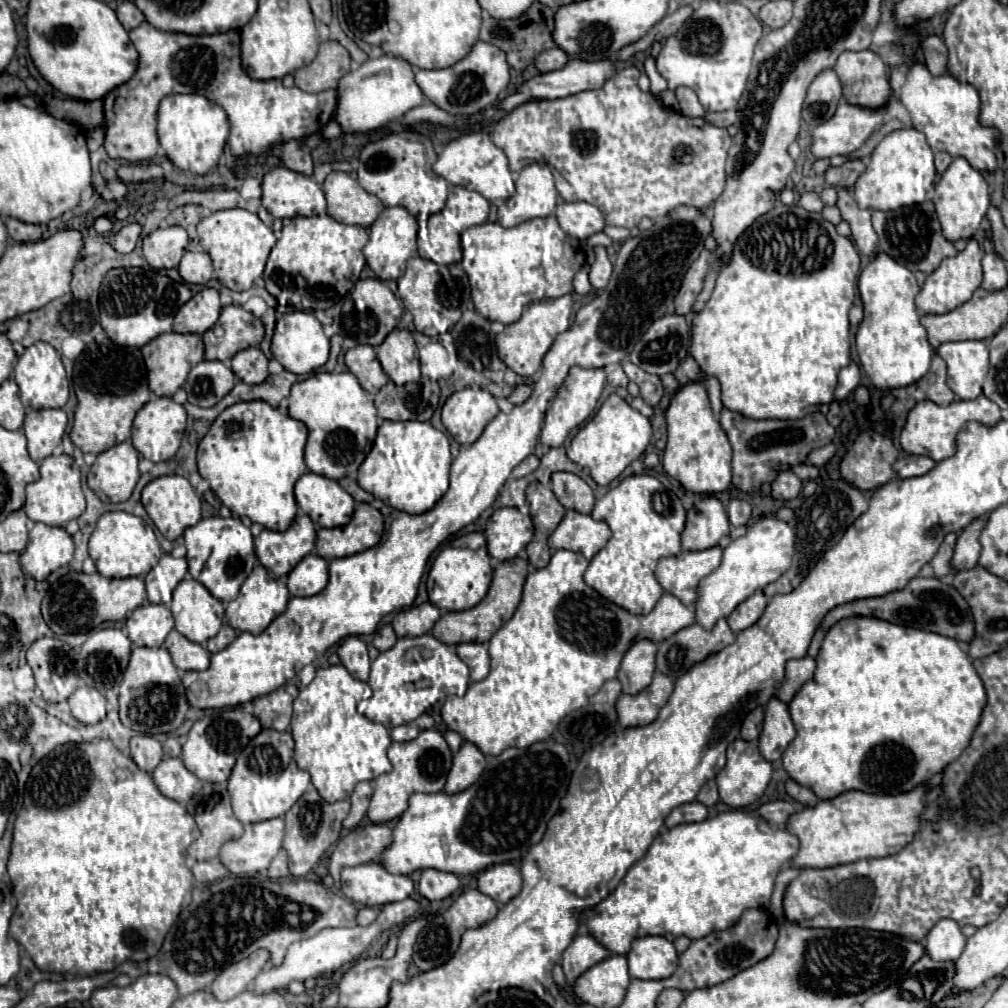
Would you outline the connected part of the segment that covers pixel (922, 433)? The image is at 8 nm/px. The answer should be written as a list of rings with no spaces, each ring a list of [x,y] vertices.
[[[980,395],[972,401],[954,401],[946,407],[940,407],[932,401],[920,401],[910,413],[908,413],[908,419],[906,419],[906,425],[900,433],[900,447],[910,453],[910,455],[926,455],[934,461],[942,461],[942,459],[948,459],[954,455],[956,451],[956,433],[960,431],[960,427],[966,423],[966,421],[980,421],[984,425],[994,425],[1002,419],[1000,415],[1000,407],[990,401],[988,397]]]

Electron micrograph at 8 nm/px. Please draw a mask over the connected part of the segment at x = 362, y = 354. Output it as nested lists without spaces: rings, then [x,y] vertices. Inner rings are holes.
[[[356,345],[354,349],[346,351],[346,365],[348,369],[358,377],[360,385],[368,393],[380,391],[388,383],[388,375],[384,373],[380,361],[376,359],[376,353],[372,347]]]

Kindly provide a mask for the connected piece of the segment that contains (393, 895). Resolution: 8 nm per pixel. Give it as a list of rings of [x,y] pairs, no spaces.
[[[378,861],[342,869],[342,895],[366,907],[380,907],[410,897],[414,881],[410,875],[392,875]]]

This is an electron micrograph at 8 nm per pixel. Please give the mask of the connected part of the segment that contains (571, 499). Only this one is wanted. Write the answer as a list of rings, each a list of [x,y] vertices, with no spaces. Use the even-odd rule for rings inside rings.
[[[552,473],[552,491],[566,509],[590,513],[594,507],[592,489],[574,473]]]

